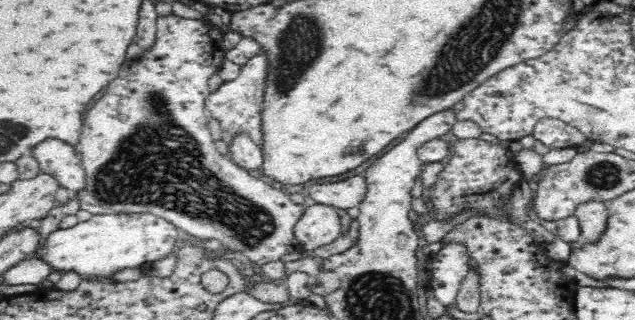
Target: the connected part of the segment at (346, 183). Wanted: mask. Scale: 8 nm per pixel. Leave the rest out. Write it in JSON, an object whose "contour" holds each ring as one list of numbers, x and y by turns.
{"contour":[[360,174,338,182,313,184,307,189,317,204,347,209,357,207,365,198,367,183,364,175]]}

